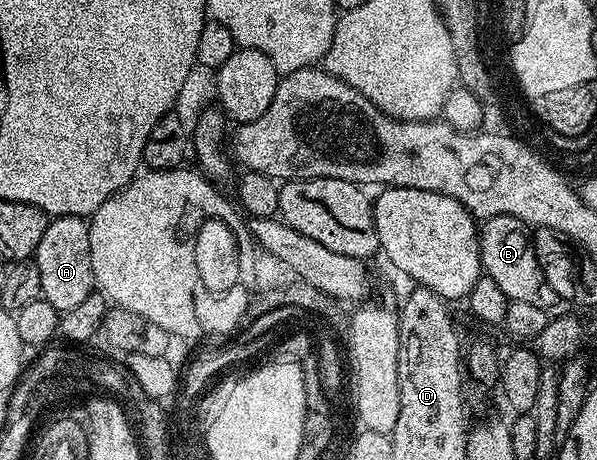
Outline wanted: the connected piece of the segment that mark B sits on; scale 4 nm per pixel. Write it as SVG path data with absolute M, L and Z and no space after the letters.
M499 215L488 218L480 226L481 238L481 268L484 276L495 279L510 301L531 303L546 311L552 310L553 304L558 304L557 292L547 283L543 271L539 267L539 259L533 250L533 238L530 226L524 225L511 215Z

